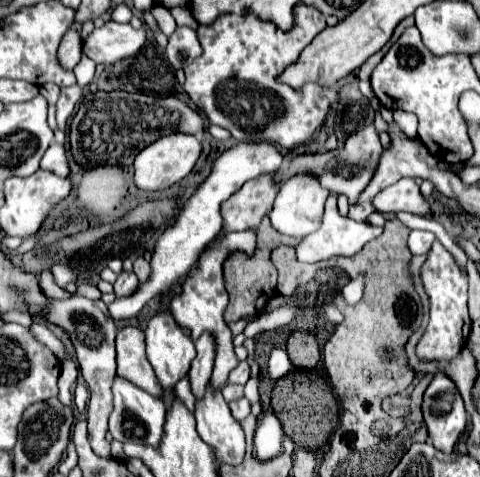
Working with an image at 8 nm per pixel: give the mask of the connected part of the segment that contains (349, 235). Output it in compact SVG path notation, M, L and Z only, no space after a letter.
M330 195L328 201L326 201L326 211L324 211L324 219L322 219L322 225L316 233L308 235L298 247L296 247L296 255L298 255L298 261L302 263L318 263L318 261L324 261L324 259L330 259L334 255L356 255L368 241L376 239L380 233L382 233L382 227L374 227L370 223L358 223L358 221L352 221L350 217L344 217L340 215L338 211L338 205L336 205L336 199L338 195Z

